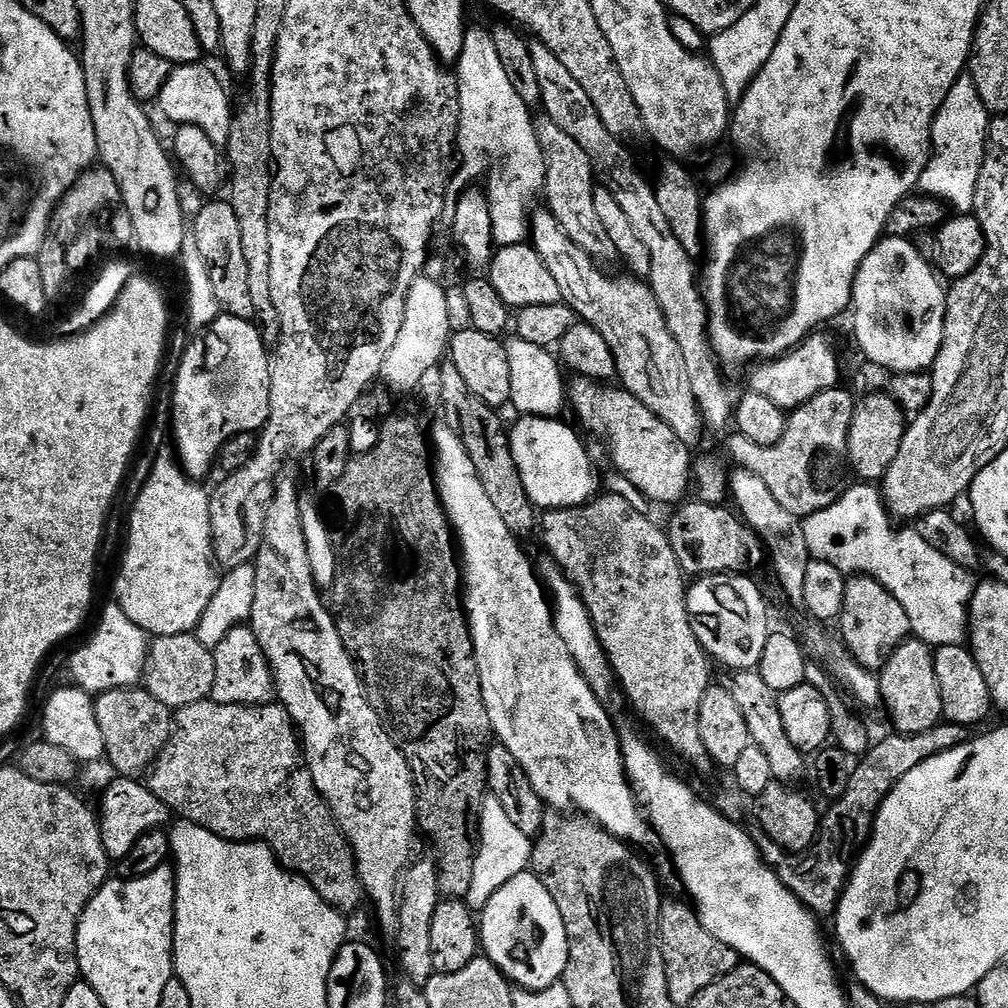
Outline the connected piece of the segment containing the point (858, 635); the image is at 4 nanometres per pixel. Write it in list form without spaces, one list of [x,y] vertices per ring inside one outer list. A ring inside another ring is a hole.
[[[853,575],[844,585],[846,598],[842,602],[839,639],[848,652],[864,668],[879,673],[886,666],[886,662],[902,646],[904,641],[912,636],[910,617],[906,610],[902,610],[902,602],[886,590],[880,578],[867,575]]]

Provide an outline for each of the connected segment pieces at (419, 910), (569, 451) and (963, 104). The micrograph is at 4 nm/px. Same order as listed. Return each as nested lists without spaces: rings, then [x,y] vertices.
[[[435,859],[419,860],[409,864],[400,881],[400,909],[394,939],[396,948],[400,951],[400,964],[408,971],[405,972],[407,979],[423,986],[430,977],[437,975],[430,946],[430,929],[434,923],[434,910],[438,910],[442,897]]]
[[[525,416],[517,421],[517,424],[511,425],[510,428],[514,462],[518,466],[522,486],[526,486],[526,494],[537,509],[577,508],[579,504],[586,504],[597,495],[596,468],[592,465],[583,442],[580,441],[581,433],[575,427],[567,428],[562,422],[563,419],[547,416]]]
[[[967,74],[958,77],[954,86],[950,86],[950,94],[946,94],[932,123],[932,154],[918,185],[923,195],[943,202],[960,214],[973,211],[978,174],[984,165],[989,123],[990,113],[982,98],[978,98],[978,86],[974,86],[972,77]]]

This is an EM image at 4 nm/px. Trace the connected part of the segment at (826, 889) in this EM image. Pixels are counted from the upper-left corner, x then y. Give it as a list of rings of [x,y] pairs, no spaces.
[[[941,722],[938,726],[934,726],[930,730],[922,730],[922,734],[910,734],[902,736],[899,734],[891,734],[892,736],[884,736],[880,741],[873,743],[868,751],[859,757],[856,769],[850,781],[850,786],[846,786],[846,794],[842,794],[832,803],[827,805],[826,811],[823,813],[820,822],[820,834],[811,848],[803,854],[793,854],[787,852],[782,846],[778,846],[765,832],[757,831],[754,839],[756,845],[760,847],[760,854],[764,857],[766,863],[776,871],[776,877],[783,882],[805,906],[819,918],[835,917],[836,908],[840,904],[840,894],[844,891],[844,886],[848,882],[850,875],[850,864],[844,859],[848,855],[859,853],[864,845],[868,843],[869,836],[872,835],[872,827],[876,821],[878,810],[882,806],[882,802],[890,794],[890,790],[894,790],[894,786],[902,778],[906,778],[906,774],[910,774],[910,770],[914,770],[914,766],[918,766],[922,762],[926,762],[926,758],[934,758],[938,754],[942,754],[946,750],[954,750],[958,746],[962,746],[970,739],[970,728],[966,724],[949,724]]]

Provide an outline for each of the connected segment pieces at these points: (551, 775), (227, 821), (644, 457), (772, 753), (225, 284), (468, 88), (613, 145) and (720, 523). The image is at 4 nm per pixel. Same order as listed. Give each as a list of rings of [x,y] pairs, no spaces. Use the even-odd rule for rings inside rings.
[[[440,422],[436,429],[430,432],[430,448],[434,453],[434,475],[436,478],[436,489],[440,491],[440,501],[444,507],[444,512],[452,523],[454,539],[458,545],[459,555],[462,557],[462,599],[464,601],[464,611],[468,617],[468,628],[472,631],[472,641],[476,651],[476,665],[478,674],[482,682],[482,702],[486,702],[486,714],[490,714],[490,726],[492,727],[495,739],[499,741],[506,751],[514,754],[518,766],[526,774],[530,786],[538,794],[538,798],[544,801],[545,805],[552,810],[575,810],[577,813],[586,815],[596,823],[603,826],[607,832],[614,834],[618,839],[626,844],[635,846],[637,849],[657,847],[660,844],[660,835],[649,824],[647,816],[644,815],[639,804],[636,803],[636,796],[632,792],[632,786],[628,783],[628,775],[624,769],[624,759],[620,749],[620,734],[617,725],[612,725],[612,720],[608,717],[608,712],[604,709],[605,701],[594,694],[594,690],[586,682],[586,678],[578,670],[566,642],[556,629],[554,619],[554,608],[546,595],[545,585],[542,583],[538,572],[532,569],[532,564],[528,561],[526,553],[520,549],[521,541],[515,532],[502,522],[502,514],[494,510],[494,502],[486,498],[486,489],[482,482],[478,482],[478,474],[474,470],[474,462],[470,462],[470,454],[466,454],[466,446],[462,446],[462,438],[447,423]]]
[[[210,698],[200,702],[194,702],[193,705],[186,705],[179,709],[174,716],[174,727],[172,738],[168,741],[167,748],[160,751],[160,757],[152,765],[146,776],[148,788],[160,799],[169,810],[171,810],[179,819],[189,820],[206,830],[210,834],[218,834],[218,838],[223,840],[238,840],[241,842],[263,842],[271,848],[276,859],[284,865],[290,872],[304,877],[305,880],[318,890],[318,894],[327,902],[331,908],[338,908],[345,914],[351,914],[359,906],[360,900],[365,899],[364,887],[362,882],[356,876],[356,859],[352,853],[350,842],[342,834],[342,830],[336,825],[336,819],[332,817],[332,811],[328,809],[328,803],[320,796],[320,792],[314,786],[314,778],[310,774],[307,762],[304,761],[304,750],[301,737],[298,735],[298,729],[292,722],[287,710],[283,704],[273,702],[271,704],[219,704]]]
[[[576,376],[573,381],[566,388],[567,403],[576,411],[579,427],[585,433],[593,432],[608,443],[612,464],[616,467],[613,469],[634,482],[634,486],[645,492],[653,505],[679,505],[694,484],[693,449],[684,444],[682,438],[678,438],[678,434],[658,418],[658,414],[646,410],[646,406],[642,406],[642,402],[638,402],[638,398],[623,386],[608,388],[612,386],[601,386],[585,376]]]
[[[724,668],[721,673],[718,676],[719,687],[734,694],[734,702],[738,702],[738,708],[746,718],[746,726],[750,726],[752,743],[758,746],[758,750],[766,753],[766,758],[770,758],[773,781],[782,784],[800,782],[796,780],[804,776],[806,756],[798,750],[798,746],[794,746],[794,742],[790,742],[790,737],[786,734],[778,693],[770,690],[770,685],[763,680],[762,674],[756,668]]]
[[[212,200],[209,204],[204,204],[196,212],[196,217],[190,220],[190,236],[196,241],[198,254],[202,254],[202,262],[206,262],[210,282],[214,286],[214,298],[216,299],[219,311],[221,313],[242,318],[243,320],[252,320],[255,317],[254,302],[250,299],[250,290],[248,288],[248,267],[246,266],[246,257],[242,251],[242,234],[238,227],[238,217],[234,214],[234,206],[227,200]]]
[[[469,27],[464,34],[462,54],[454,65],[454,75],[458,94],[460,95],[460,128],[456,132],[458,141],[458,167],[453,171],[448,181],[448,194],[444,198],[444,211],[450,214],[456,209],[456,199],[479,178],[483,172],[488,172],[486,191],[490,204],[490,222],[494,226],[494,241],[499,247],[514,246],[525,243],[530,236],[530,207],[543,193],[546,166],[542,146],[538,146],[536,126],[533,113],[518,98],[514,86],[508,81],[506,69],[498,58],[494,47],[491,31],[485,28]]]
[[[536,42],[530,47],[530,58],[534,66],[534,78],[538,78],[538,90],[542,90],[543,115],[549,116],[582,150],[586,150],[586,158],[590,158],[592,171],[596,173],[599,187],[610,190],[614,194],[614,202],[630,218],[634,231],[642,246],[650,250],[650,274],[646,278],[652,288],[654,298],[658,298],[658,306],[662,306],[666,326],[670,326],[670,334],[674,334],[674,342],[682,350],[682,358],[686,361],[686,370],[694,390],[694,398],[700,407],[700,418],[709,429],[724,428],[734,416],[734,395],[724,385],[722,365],[712,348],[712,340],[708,336],[708,307],[704,301],[701,281],[698,279],[698,264],[687,250],[678,242],[674,230],[670,230],[670,222],[666,222],[666,214],[658,206],[656,189],[642,173],[636,169],[630,153],[624,149],[625,141],[621,137],[610,134],[606,126],[602,126],[602,118],[598,118],[598,110],[594,110],[594,102],[582,90],[582,85],[570,75],[570,70],[554,58],[554,54],[545,44]]]
[[[699,498],[693,501],[693,504],[681,503],[673,511],[677,512],[673,514],[672,521],[666,524],[668,541],[678,558],[680,569],[692,578],[744,574],[752,570],[748,568],[759,562],[761,552],[752,529],[731,507],[724,504],[705,504]]]

